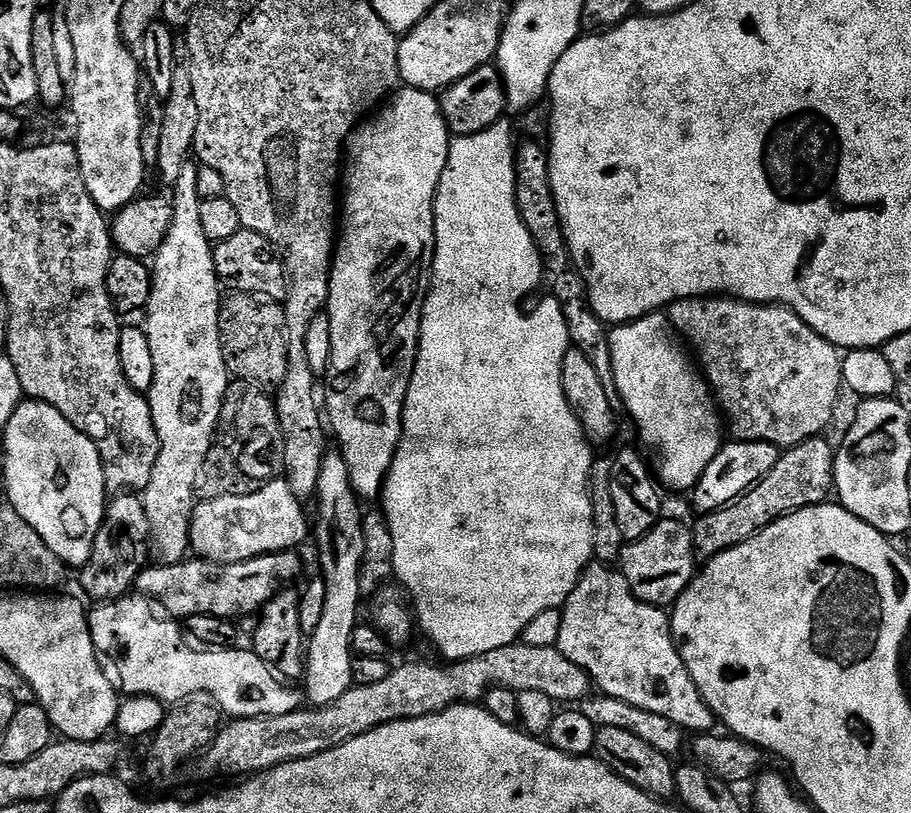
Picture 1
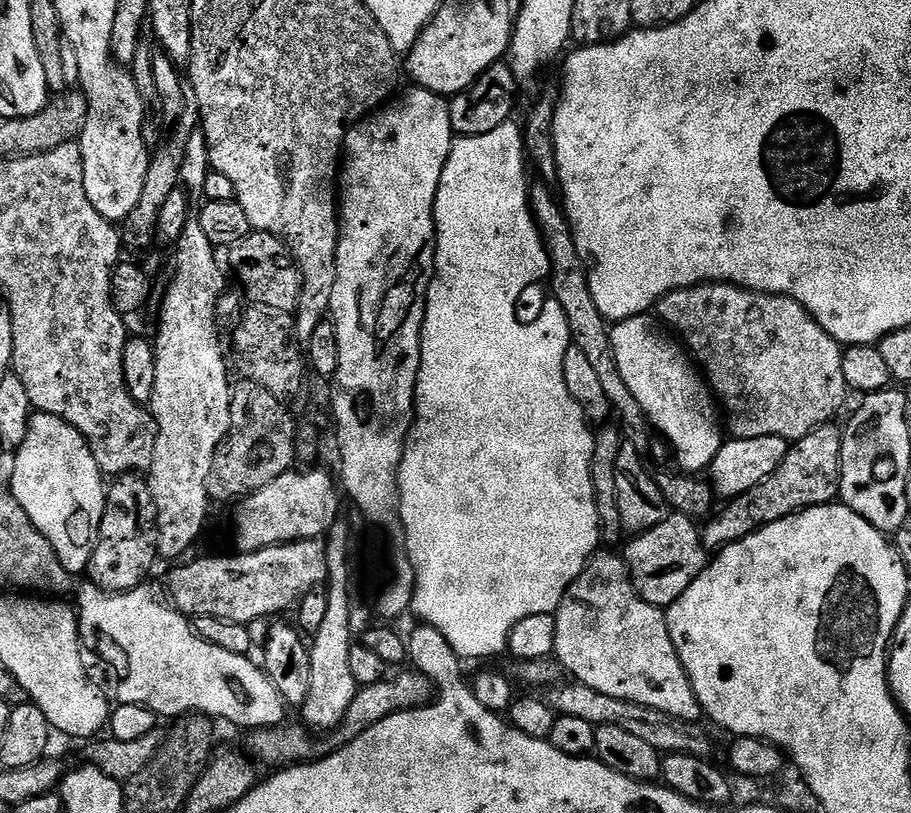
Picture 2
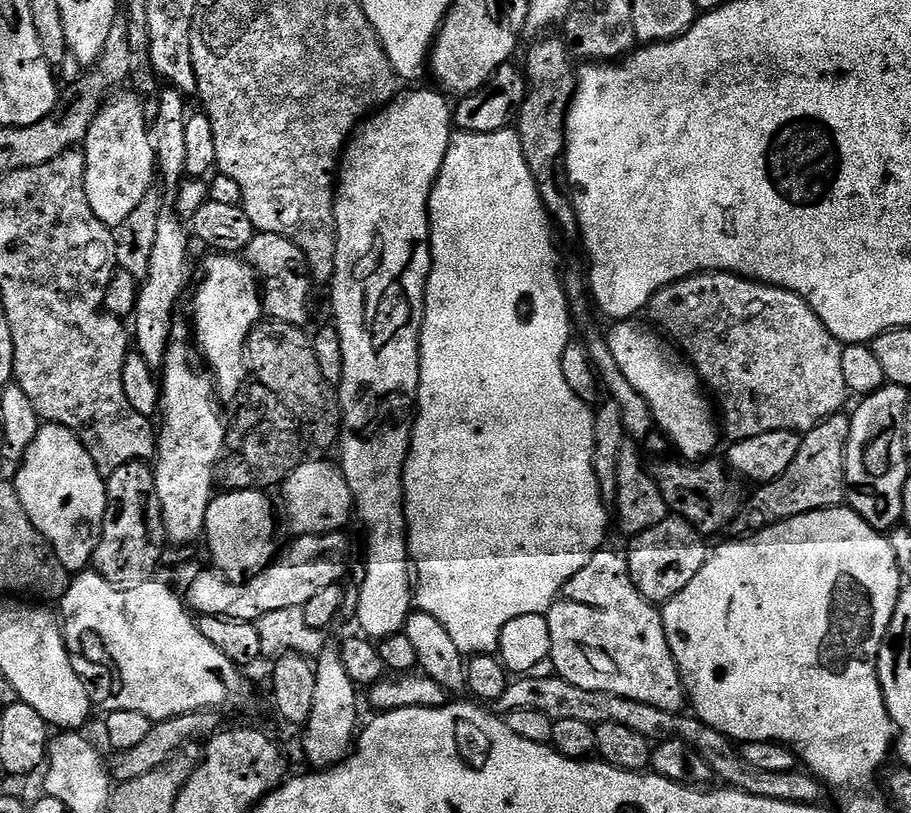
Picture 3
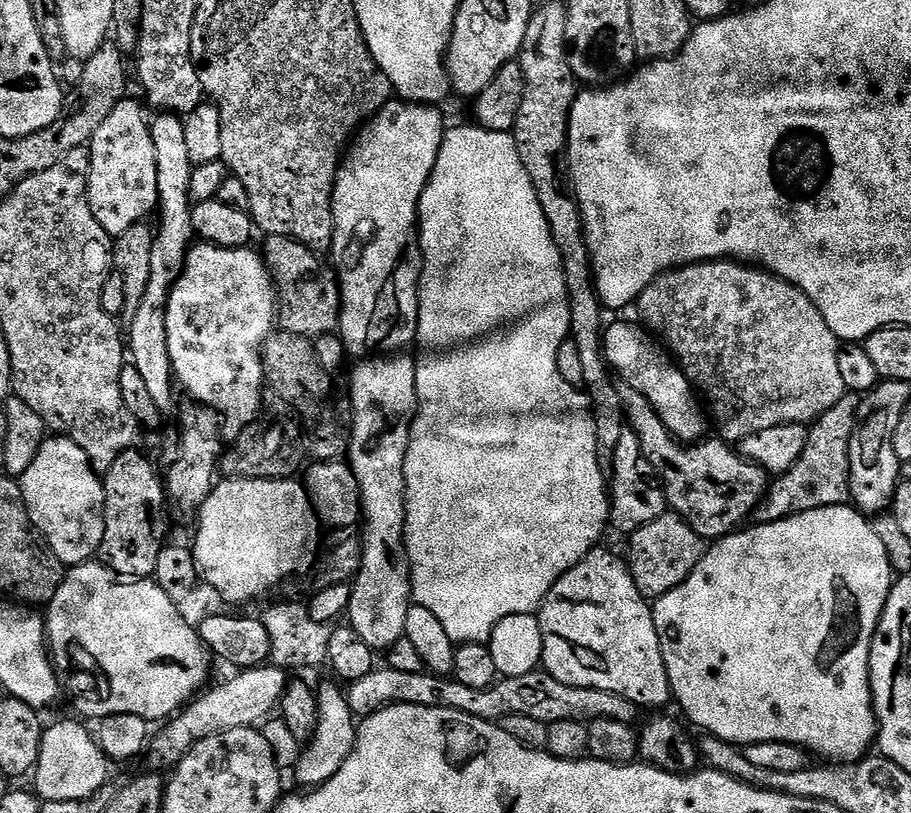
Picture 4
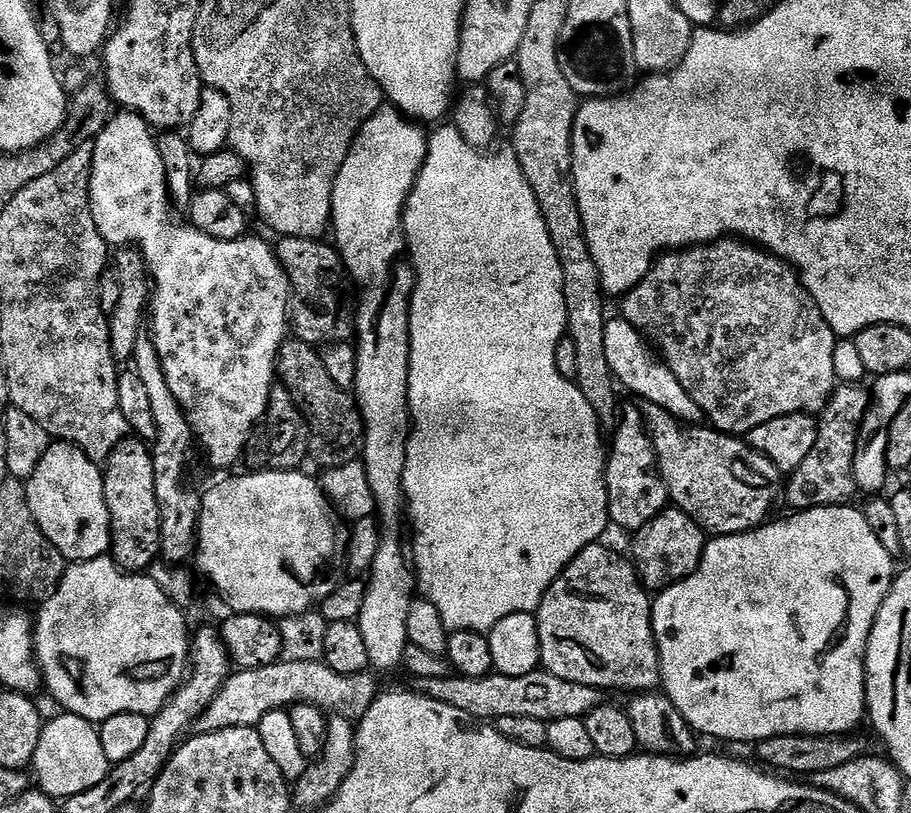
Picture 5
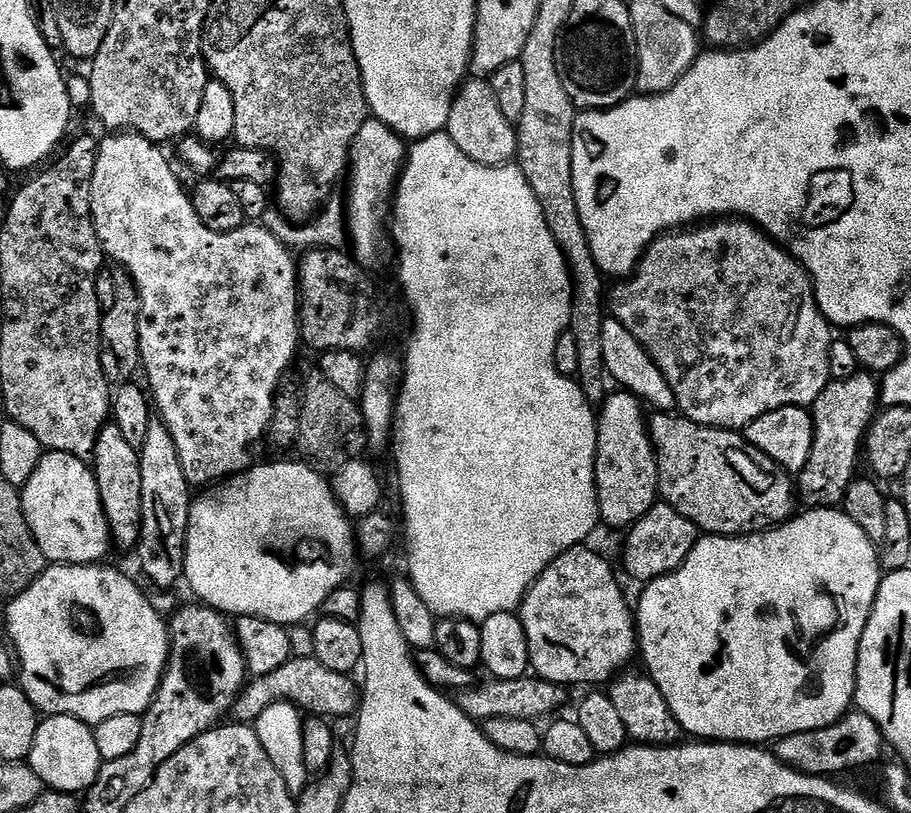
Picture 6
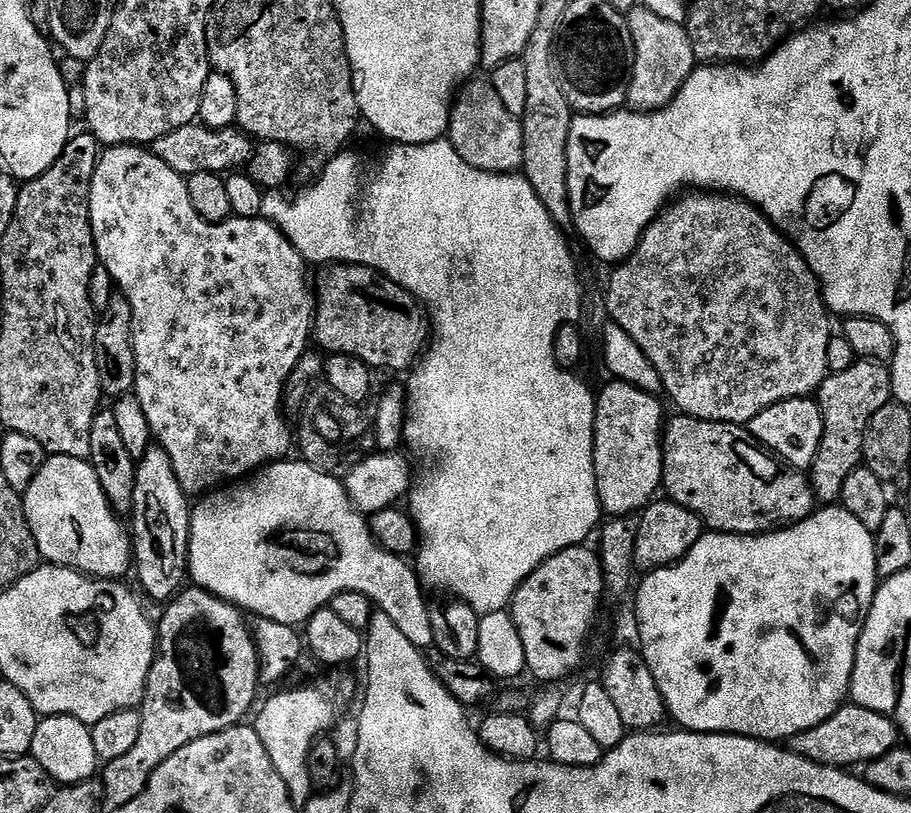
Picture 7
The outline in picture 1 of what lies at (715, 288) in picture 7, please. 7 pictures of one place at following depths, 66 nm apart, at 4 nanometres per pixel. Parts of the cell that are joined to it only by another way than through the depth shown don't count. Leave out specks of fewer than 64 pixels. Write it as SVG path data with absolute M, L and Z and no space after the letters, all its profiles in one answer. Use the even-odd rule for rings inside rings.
M699 296L698 298L674 302L667 309L666 315L676 328L677 333L690 345L690 348L690 343L692 343L693 349L691 348L691 351L694 353L695 359L702 369L702 375L708 381L715 399L726 417L727 427L728 424L732 427L733 433L731 435L735 439L761 440L762 442L770 442L781 450L787 450L807 440L813 440L815 436L819 436L825 431L823 428L831 422L832 415L836 412L836 403L840 400L840 392L842 393L844 382L842 366L840 365L842 352L835 344L818 335L813 328L806 326L806 322L802 322L802 318L798 318L796 312L791 312L789 308L782 308L779 304L751 304L745 300L734 300L731 296Z

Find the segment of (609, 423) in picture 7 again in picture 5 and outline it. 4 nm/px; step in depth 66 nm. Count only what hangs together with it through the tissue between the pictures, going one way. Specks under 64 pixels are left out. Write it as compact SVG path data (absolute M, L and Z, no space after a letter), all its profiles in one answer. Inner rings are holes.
M632 406L620 416L620 425L612 436L606 452L604 481L608 495L608 519L613 525L625 528L629 534L640 531L659 512L669 507L670 501L664 480L656 465L656 455L644 429L644 419L639 407Z

